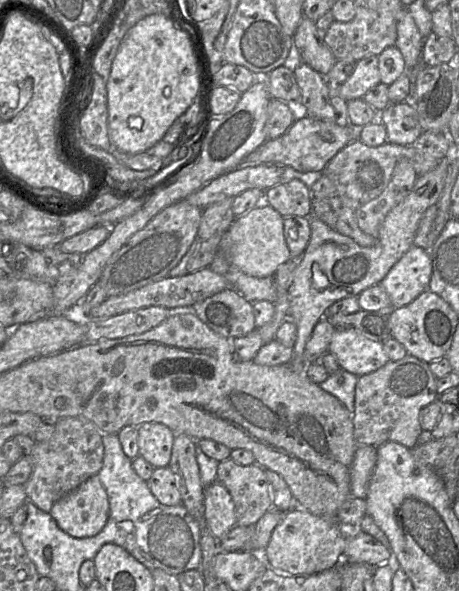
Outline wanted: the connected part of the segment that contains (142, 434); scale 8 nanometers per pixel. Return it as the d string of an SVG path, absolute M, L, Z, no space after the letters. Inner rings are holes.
M147 422L138 426L139 455L154 468L167 467L171 459L175 433L166 425Z

